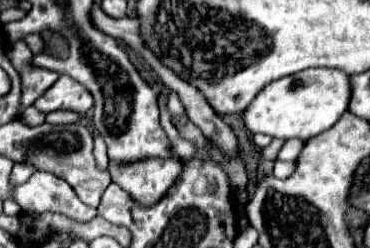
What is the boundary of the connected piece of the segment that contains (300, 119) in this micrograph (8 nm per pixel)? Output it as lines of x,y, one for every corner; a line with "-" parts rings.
305,69
301,73
285,77
281,81
273,81
273,85
265,87
255,97
253,105
249,105
249,109
245,109
243,121
251,133
265,133
275,139
299,137
299,139
307,141
307,139
331,129
341,119
341,115
349,109
349,99
351,99
351,85
349,85
349,75
345,71
341,71
341,69

